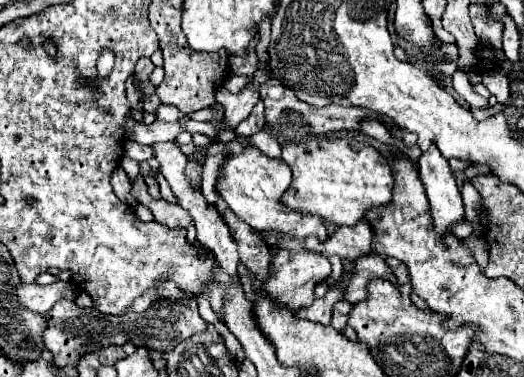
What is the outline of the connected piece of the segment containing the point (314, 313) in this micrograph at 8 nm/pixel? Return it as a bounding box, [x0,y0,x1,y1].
[297,286,343,326]

